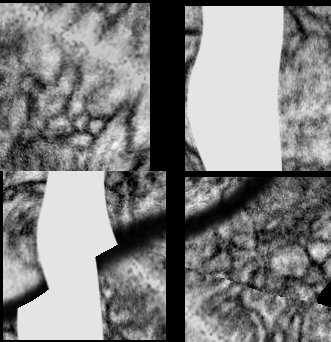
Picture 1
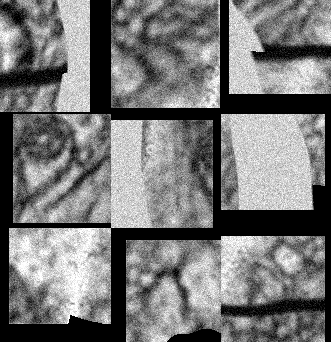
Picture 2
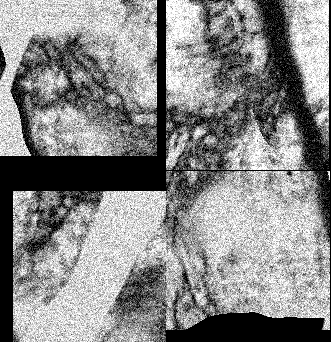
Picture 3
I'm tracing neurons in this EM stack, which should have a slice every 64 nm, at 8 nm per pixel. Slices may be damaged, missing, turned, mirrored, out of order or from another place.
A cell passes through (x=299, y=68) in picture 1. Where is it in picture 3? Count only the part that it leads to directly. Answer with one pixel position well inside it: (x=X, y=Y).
(x=54, y=149)

